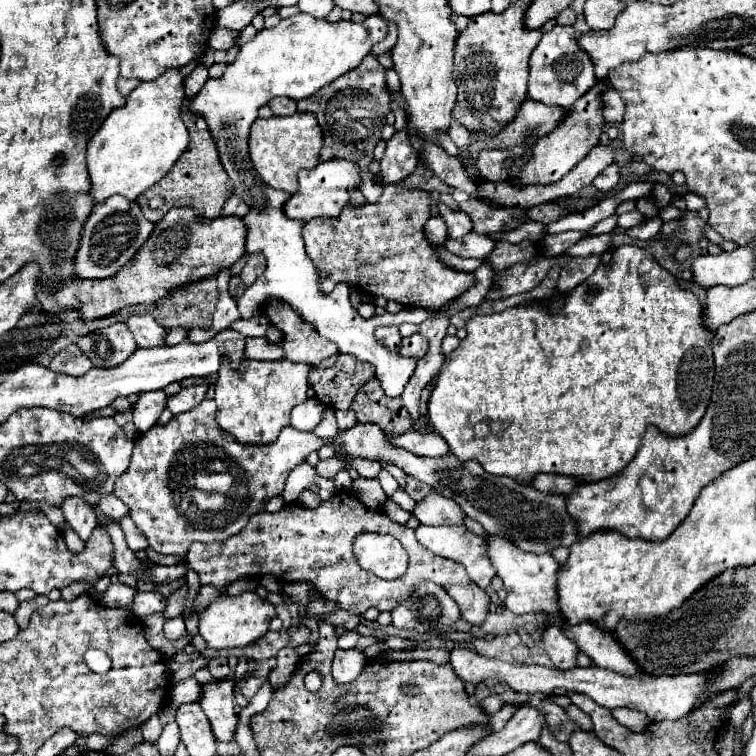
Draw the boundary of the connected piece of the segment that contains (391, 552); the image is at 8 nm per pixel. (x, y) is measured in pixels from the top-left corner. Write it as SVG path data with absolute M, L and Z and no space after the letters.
M361 532L355 536L353 556L363 570L385 580L399 578L407 570L407 552L393 536Z

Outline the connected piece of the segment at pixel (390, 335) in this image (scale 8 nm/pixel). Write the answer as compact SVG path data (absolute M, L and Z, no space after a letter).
M397 326L377 328L377 330L375 330L375 338L377 338L381 344L387 344L387 348L391 348L391 352L399 351L401 336L399 336L399 328L397 328Z

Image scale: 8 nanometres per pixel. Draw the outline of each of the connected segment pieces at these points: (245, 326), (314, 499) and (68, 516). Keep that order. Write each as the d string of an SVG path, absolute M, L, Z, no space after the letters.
M259 312L259 314L255 314L251 320L235 320L233 324L231 324L231 328L233 330L237 330L237 332L241 332L243 336L265 336L265 332L267 332L267 328L271 326L271 322L263 316L263 312Z
M303 490L303 492L299 494L299 500L297 500L297 502L303 504L305 508L317 508L319 502L321 502L321 498L319 498L319 494L315 494L315 492L311 492L311 490Z
M69 496L67 500L63 500L63 508L61 510L65 514L65 520L71 524L71 528L83 540L87 540L91 536L93 528L97 526L95 508L89 508L89 504L81 496Z

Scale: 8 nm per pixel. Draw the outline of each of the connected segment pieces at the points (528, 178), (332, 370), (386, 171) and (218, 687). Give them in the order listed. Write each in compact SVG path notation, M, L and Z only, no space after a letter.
M597 84L569 108L569 116L549 136L541 138L535 144L535 148L531 150L529 162L525 164L521 172L521 182L523 184L551 184L551 182L561 180L599 142L603 124L605 120L601 116L601 84Z
M341 354L333 366L313 368L309 384L315 391L315 397L325 406L333 410L347 410L357 390L374 376L372 365Z
M397 130L391 140L387 140L385 156L381 158L381 178L383 184L395 184L409 176L419 162L419 154L411 144L407 130Z
M219 680L201 686L201 708L211 722L213 734L217 740L229 742L237 728L235 698L233 698L233 680Z

